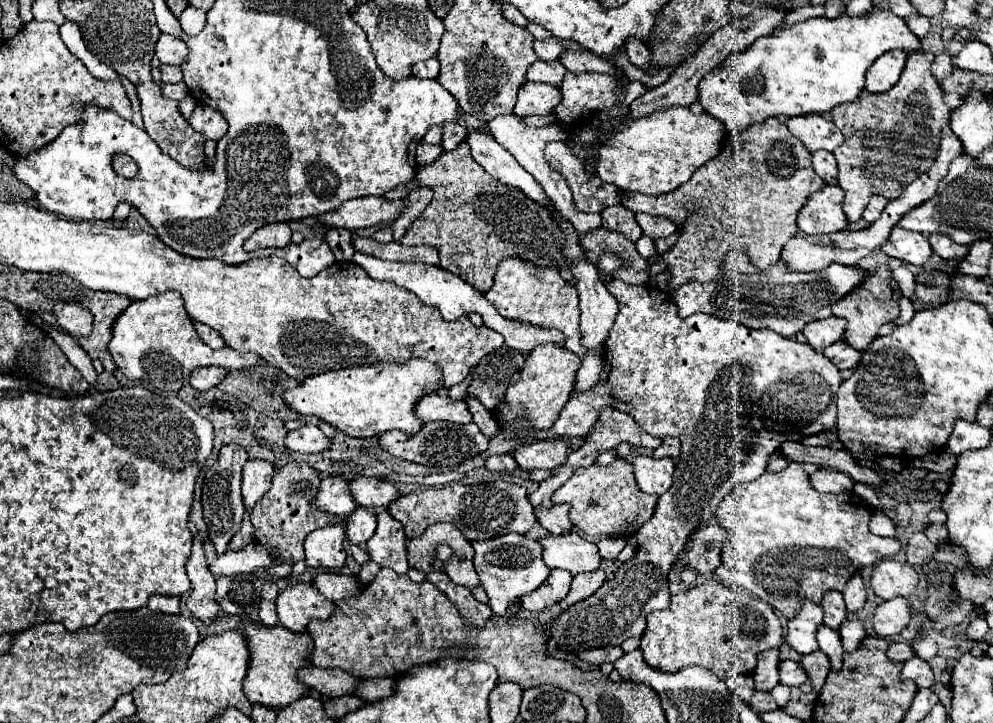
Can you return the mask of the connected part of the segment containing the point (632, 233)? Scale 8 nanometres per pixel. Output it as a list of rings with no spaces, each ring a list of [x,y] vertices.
[[[623,204],[609,206],[607,210],[601,212],[601,216],[603,216],[603,226],[609,228],[611,232],[625,234],[631,242],[637,242],[639,240],[641,228],[635,222],[635,214],[631,210],[627,210]]]

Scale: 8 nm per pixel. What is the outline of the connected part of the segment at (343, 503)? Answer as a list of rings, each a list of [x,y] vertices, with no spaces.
[[[327,476],[327,478],[323,478],[323,482],[319,486],[315,506],[319,506],[319,510],[327,510],[331,514],[349,516],[359,504],[355,502],[355,498],[349,490],[349,480],[345,480],[343,476]]]

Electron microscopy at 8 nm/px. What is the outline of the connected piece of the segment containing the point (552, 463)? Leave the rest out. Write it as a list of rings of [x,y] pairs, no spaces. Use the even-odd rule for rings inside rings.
[[[551,438],[523,444],[513,452],[513,456],[521,470],[555,470],[567,462],[567,450],[569,446],[563,438]]]

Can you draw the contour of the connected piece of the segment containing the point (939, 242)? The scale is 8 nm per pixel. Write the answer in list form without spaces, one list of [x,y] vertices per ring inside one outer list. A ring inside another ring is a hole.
[[[929,234],[929,244],[933,248],[933,252],[941,258],[955,258],[955,256],[967,256],[969,248],[955,244],[951,238],[943,236],[943,234]]]

